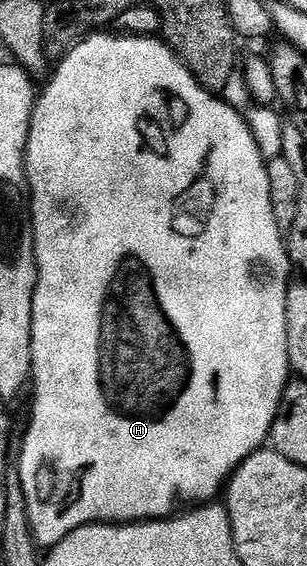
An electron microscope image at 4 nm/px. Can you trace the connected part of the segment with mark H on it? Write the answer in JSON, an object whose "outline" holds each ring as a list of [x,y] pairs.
{"outline":[[[93,33],[93,34],[91,34],[91,35],[89,35],[89,36],[87,36],[87,37],[85,37],[85,38],[83,38],[83,39],[81,39],[81,40],[79,40],[79,42],[77,42],[77,43],[76,43],[76,44],[75,44],[75,46],[73,46],[73,48],[72,48],[72,50],[71,50],[71,51],[69,51],[69,52],[67,52],[67,54],[65,54],[65,55],[64,55],[64,56],[63,56],[63,58],[61,58],[61,59],[60,59],[60,60],[59,60],[59,63],[60,63],[60,68],[58,68],[58,69],[57,69],[57,71],[56,71],[56,72],[54,72],[54,73],[53,73],[53,75],[52,75],[52,80],[50,80],[50,81],[49,81],[49,83],[48,83],[48,84],[46,84],[46,85],[45,85],[45,87],[44,87],[44,92],[43,92],[43,91],[42,91],[42,90],[41,90],[41,91],[40,91],[40,92],[39,92],[39,95],[38,95],[38,98],[37,98],[37,100],[36,100],[36,106],[35,106],[35,107],[33,107],[33,109],[32,109],[32,120],[31,120],[31,121],[30,121],[30,129],[29,129],[29,130],[28,130],[28,148],[27,148],[27,149],[26,149],[26,153],[25,153],[25,154],[24,154],[24,166],[25,166],[25,168],[26,168],[26,170],[27,170],[27,173],[28,173],[28,190],[29,190],[29,192],[30,192],[30,206],[31,206],[31,209],[32,209],[32,236],[33,236],[33,237],[34,237],[34,245],[35,245],[35,246],[36,246],[36,266],[37,266],[37,268],[36,268],[36,292],[35,292],[35,293],[34,293],[34,301],[33,301],[33,302],[32,302],[32,378],[31,378],[31,380],[30,380],[30,383],[31,383],[31,386],[32,386],[32,387],[33,387],[33,388],[34,388],[34,387],[35,387],[35,386],[36,386],[36,400],[34,400],[34,401],[33,401],[33,403],[32,403],[32,420],[30,420],[30,421],[29,421],[29,423],[28,423],[28,432],[26,432],[26,433],[25,433],[25,435],[24,435],[24,444],[22,444],[22,445],[21,445],[21,447],[20,447],[20,468],[18,468],[18,474],[19,474],[19,476],[20,476],[20,487],[21,487],[21,489],[23,489],[23,491],[24,491],[24,496],[25,496],[25,497],[26,497],[26,509],[27,509],[27,510],[28,510],[28,516],[29,516],[29,517],[30,517],[30,525],[31,525],[31,526],[32,526],[32,535],[33,535],[33,537],[35,537],[35,539],[36,539],[36,542],[37,542],[37,544],[39,544],[39,546],[40,546],[40,547],[41,547],[41,548],[44,548],[44,549],[51,549],[51,548],[53,548],[53,547],[55,547],[55,546],[56,546],[56,544],[58,544],[58,543],[60,543],[60,542],[62,542],[62,540],[63,540],[63,539],[64,539],[64,538],[66,538],[66,536],[67,536],[67,535],[69,535],[69,534],[70,534],[70,532],[72,532],[72,531],[76,531],[76,530],[77,530],[77,529],[79,529],[79,528],[80,528],[80,527],[89,527],[89,526],[90,526],[90,524],[92,524],[92,523],[138,523],[138,522],[141,522],[141,521],[147,521],[147,520],[150,520],[150,519],[167,519],[167,518],[169,518],[169,516],[171,516],[171,515],[172,515],[172,514],[173,514],[173,512],[175,512],[175,511],[176,511],[176,510],[177,510],[177,507],[176,507],[176,502],[178,502],[178,501],[179,501],[179,499],[185,499],[185,501],[186,501],[186,502],[188,502],[188,503],[192,503],[192,504],[188,504],[188,505],[204,505],[204,504],[207,504],[207,503],[208,503],[208,502],[209,502],[209,501],[212,501],[212,500],[215,500],[215,499],[212,499],[212,498],[214,498],[214,497],[215,497],[215,495],[216,495],[216,494],[218,494],[218,493],[219,493],[219,491],[220,491],[220,494],[221,494],[221,492],[223,492],[223,491],[224,491],[224,490],[225,490],[225,487],[226,487],[226,484],[227,484],[227,482],[228,482],[228,480],[229,480],[229,479],[231,479],[231,477],[232,477],[232,475],[233,475],[233,474],[234,474],[234,472],[235,472],[235,471],[236,471],[236,470],[238,470],[238,469],[239,469],[239,467],[240,467],[240,466],[241,466],[241,465],[242,465],[242,464],[243,464],[243,463],[244,463],[244,462],[245,462],[245,461],[246,461],[246,460],[248,460],[248,458],[250,458],[250,457],[251,457],[251,456],[252,456],[252,454],[253,454],[253,453],[254,453],[254,452],[256,452],[256,451],[258,451],[258,450],[261,450],[261,448],[263,448],[263,447],[264,447],[264,446],[265,446],[265,444],[267,444],[267,443],[268,443],[268,442],[269,442],[269,439],[270,439],[270,436],[271,436],[271,434],[272,434],[272,426],[273,426],[273,425],[274,425],[274,421],[275,421],[275,420],[276,420],[276,414],[277,414],[277,413],[278,413],[278,412],[279,412],[279,411],[280,411],[280,402],[281,402],[281,401],[282,401],[282,393],[283,393],[283,392],[284,392],[284,390],[285,390],[285,389],[286,389],[286,385],[287,385],[287,384],[288,384],[288,380],[289,380],[289,378],[290,378],[290,364],[289,364],[289,362],[288,362],[288,334],[287,334],[287,333],[286,333],[286,293],[287,293],[287,292],[288,292],[288,284],[289,284],[289,282],[290,282],[290,276],[288,276],[288,271],[289,271],[289,272],[290,272],[290,260],[289,260],[289,257],[288,257],[288,244],[287,244],[287,242],[286,242],[286,235],[285,235],[285,232],[284,232],[284,231],[283,231],[283,230],[282,230],[282,228],[280,228],[280,226],[279,226],[279,225],[278,225],[278,221],[277,221],[277,220],[276,220],[276,218],[275,218],[275,217],[274,217],[274,205],[273,205],[273,204],[272,204],[272,202],[271,202],[271,201],[270,201],[270,177],[269,177],[269,176],[268,176],[268,165],[267,165],[267,162],[266,162],[266,160],[265,160],[265,158],[264,158],[264,155],[263,155],[263,154],[262,154],[262,153],[261,153],[261,151],[260,151],[260,149],[259,149],[259,147],[258,147],[258,141],[256,141],[256,140],[255,140],[255,139],[254,139],[254,133],[250,133],[250,125],[246,125],[246,121],[245,121],[245,120],[244,120],[244,117],[243,117],[243,115],[239,115],[239,114],[238,114],[238,112],[236,112],[236,110],[234,110],[234,109],[233,109],[233,108],[232,108],[232,107],[231,107],[231,106],[230,106],[230,105],[229,105],[229,103],[227,103],[227,102],[226,102],[226,101],[225,101],[225,99],[224,99],[224,98],[223,98],[223,97],[221,97],[221,96],[220,96],[220,95],[219,95],[219,94],[216,94],[216,93],[213,93],[213,92],[210,92],[210,91],[207,91],[207,90],[206,90],[206,89],[205,89],[205,88],[204,88],[204,87],[201,87],[201,86],[200,86],[200,82],[198,82],[198,81],[197,81],[197,80],[196,80],[196,78],[195,78],[195,77],[193,77],[193,76],[192,76],[192,74],[191,74],[191,73],[190,73],[190,69],[189,69],[189,68],[188,68],[188,67],[187,67],[187,66],[186,66],[186,65],[185,65],[185,63],[183,63],[183,61],[182,61],[182,60],[180,60],[180,59],[179,59],[179,58],[178,58],[178,56],[176,56],[176,52],[175,52],[175,51],[173,51],[173,50],[172,50],[172,48],[171,48],[171,47],[169,47],[169,46],[168,46],[168,44],[167,44],[167,43],[165,43],[165,42],[163,42],[163,41],[161,41],[161,40],[160,40],[160,39],[159,39],[159,38],[156,38],[156,37],[145,37],[145,36],[143,36],[143,35],[122,35],[122,34],[119,34],[119,33]]]}

